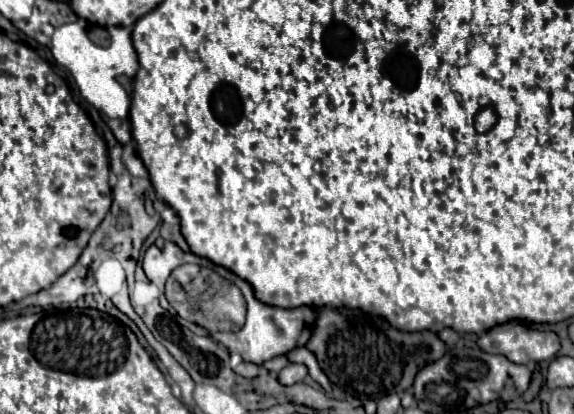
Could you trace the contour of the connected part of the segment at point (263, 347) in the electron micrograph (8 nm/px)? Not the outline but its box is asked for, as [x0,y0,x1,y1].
[218,275,316,365]

